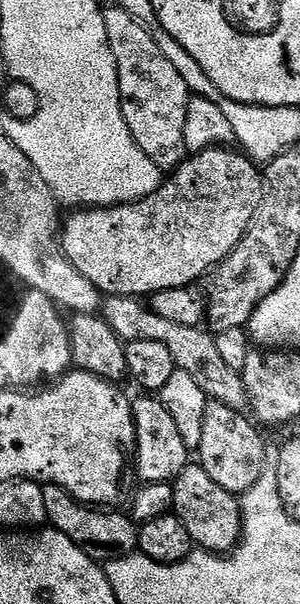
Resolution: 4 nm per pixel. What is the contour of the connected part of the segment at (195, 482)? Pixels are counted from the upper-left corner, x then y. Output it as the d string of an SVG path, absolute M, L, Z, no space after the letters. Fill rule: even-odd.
M190 464L182 470L180 476L172 483L173 508L172 513L176 514L179 520L183 520L183 528L191 532L191 540L202 550L210 554L223 554L233 549L241 539L241 503L238 495L225 491L215 484L207 472L199 464Z

